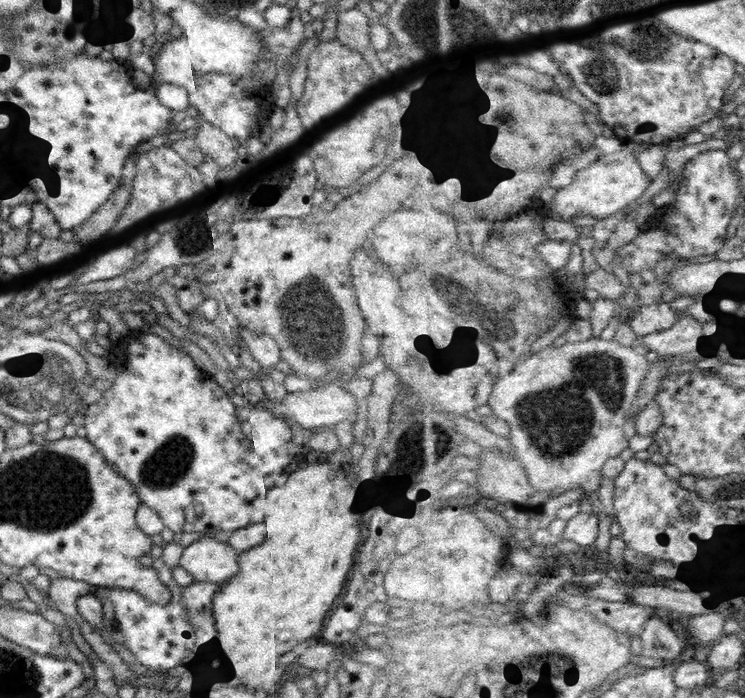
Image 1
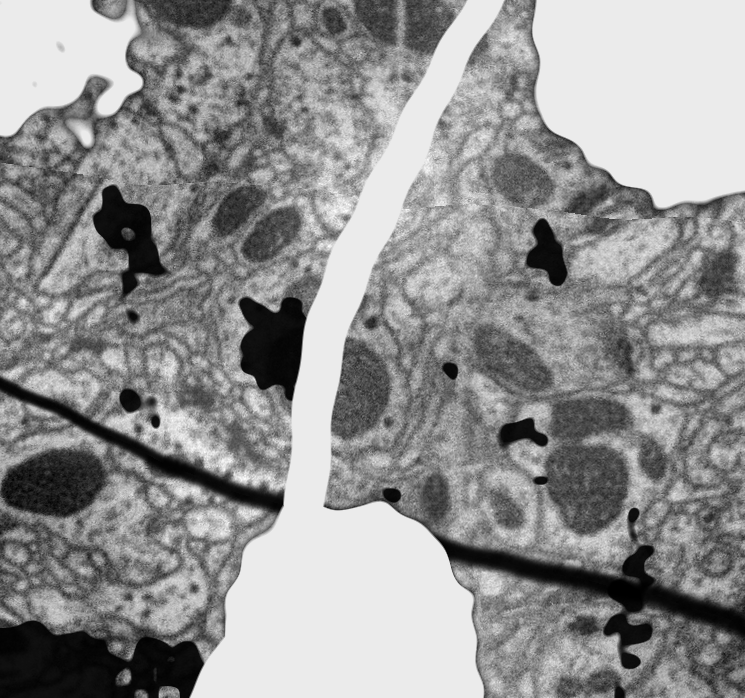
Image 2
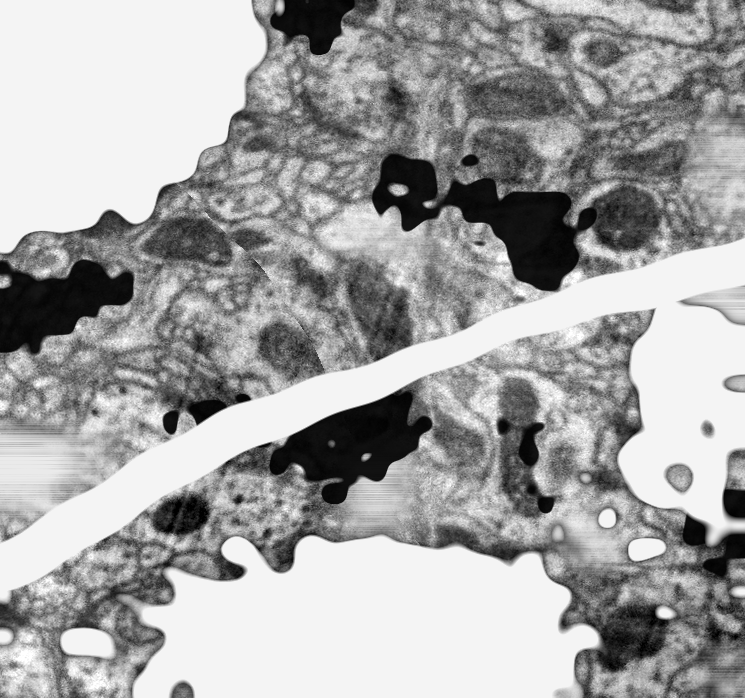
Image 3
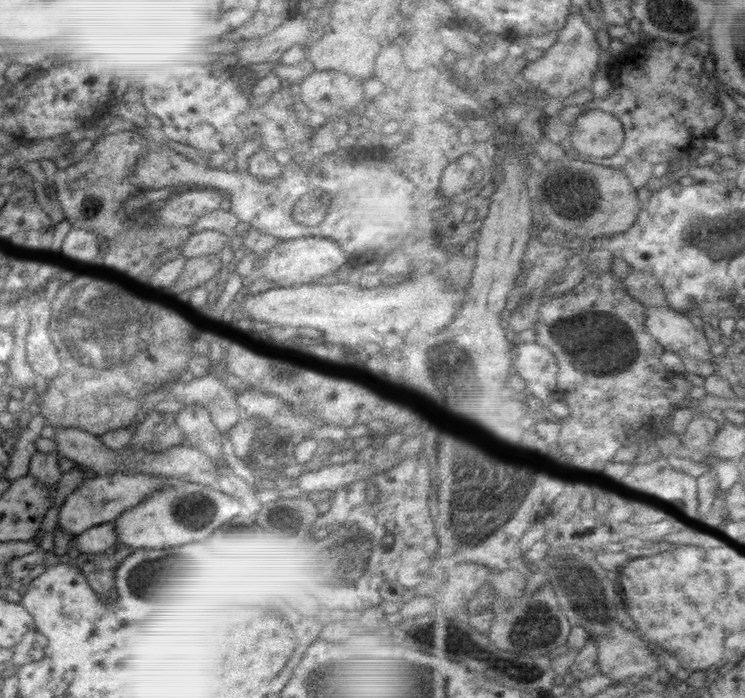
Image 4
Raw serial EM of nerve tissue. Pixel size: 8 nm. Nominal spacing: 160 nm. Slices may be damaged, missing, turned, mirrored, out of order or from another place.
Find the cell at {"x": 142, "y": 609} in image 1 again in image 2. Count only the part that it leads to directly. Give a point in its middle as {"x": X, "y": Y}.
{"x": 164, "y": 607}

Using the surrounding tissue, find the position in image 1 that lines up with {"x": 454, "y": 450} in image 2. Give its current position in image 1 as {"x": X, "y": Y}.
{"x": 426, "y": 403}

